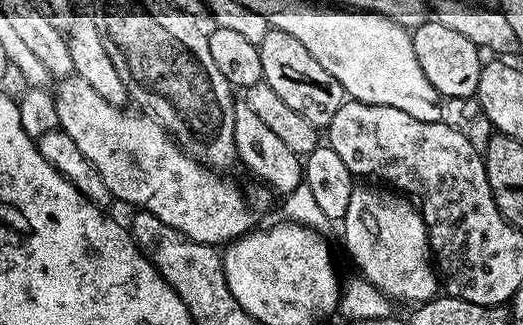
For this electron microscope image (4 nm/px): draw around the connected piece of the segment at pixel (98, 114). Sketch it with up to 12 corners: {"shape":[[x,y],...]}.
{"shape":[[57,80],[58,125],[115,200],[197,243],[258,215],[145,113]]}

